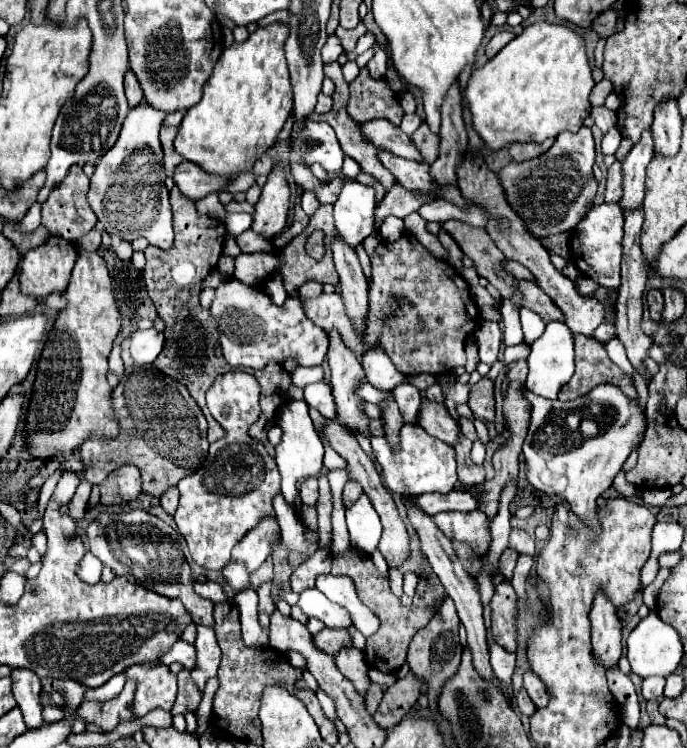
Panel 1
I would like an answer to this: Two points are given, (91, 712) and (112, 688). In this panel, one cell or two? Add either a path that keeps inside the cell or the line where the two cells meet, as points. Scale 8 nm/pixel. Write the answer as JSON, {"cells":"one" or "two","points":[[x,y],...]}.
{"cells":"two","points":[[84,700],[90,702],[103,702],[109,701],[109,699],[114,699],[123,690],[126,680]]}

